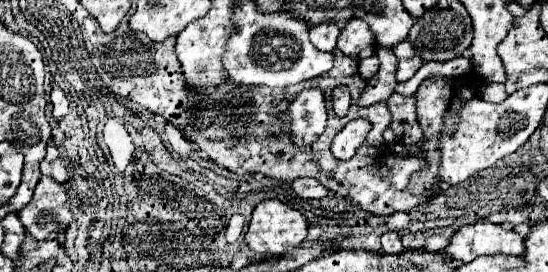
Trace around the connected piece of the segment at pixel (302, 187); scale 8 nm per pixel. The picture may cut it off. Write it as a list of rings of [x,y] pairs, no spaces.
[[[299,177],[291,183],[291,187],[303,199],[323,199],[329,193],[317,179],[311,177]]]

